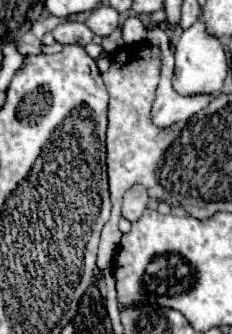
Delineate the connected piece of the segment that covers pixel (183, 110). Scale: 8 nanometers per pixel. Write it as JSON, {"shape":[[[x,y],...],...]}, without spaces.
{"shape":[[[156,26],[147,31],[146,40],[150,45],[158,46],[162,54],[160,83],[156,89],[154,99],[154,115],[152,123],[156,127],[170,127],[176,121],[186,121],[212,101],[214,95],[196,95],[196,97],[182,97],[172,89],[172,75],[174,73],[174,55],[168,44],[168,36],[160,27]]]}

